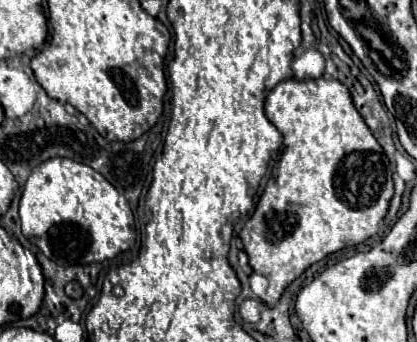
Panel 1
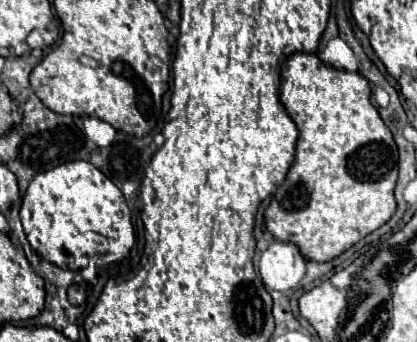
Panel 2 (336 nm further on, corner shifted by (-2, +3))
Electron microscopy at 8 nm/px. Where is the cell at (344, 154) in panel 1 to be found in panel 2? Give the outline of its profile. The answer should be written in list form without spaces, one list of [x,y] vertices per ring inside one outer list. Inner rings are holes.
[[[295,53],[281,65],[279,99],[297,125],[299,139],[295,161],[265,209],[265,227],[275,239],[297,245],[305,259],[327,263],[393,217],[397,209],[393,197],[397,181],[397,145],[377,109],[371,105],[369,81],[361,73],[323,65],[313,53]]]

